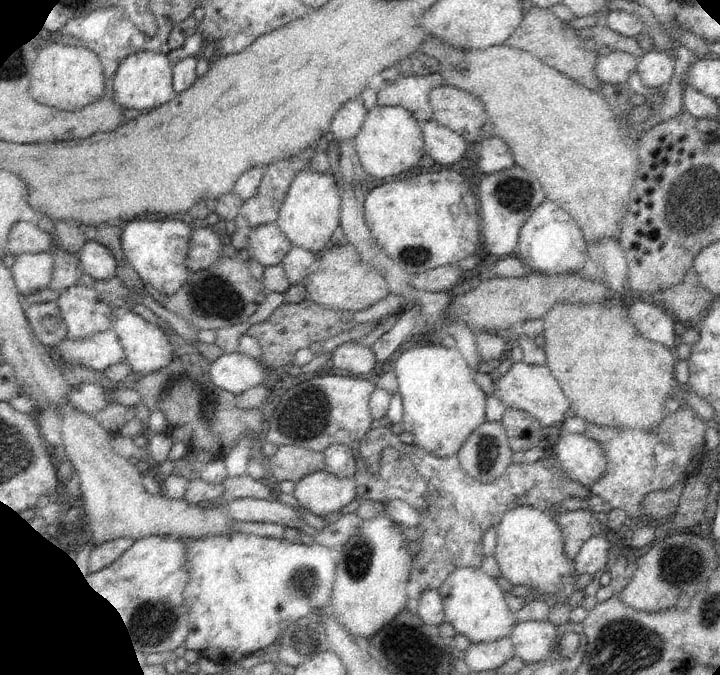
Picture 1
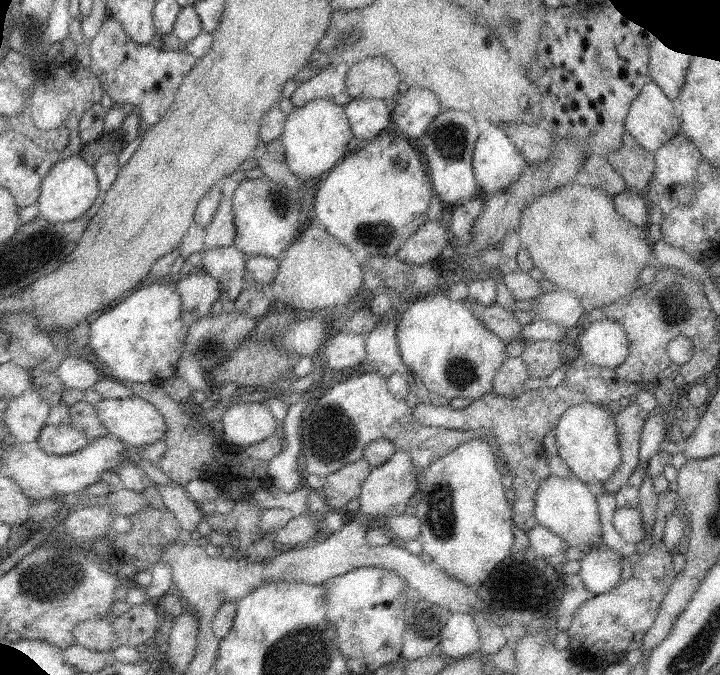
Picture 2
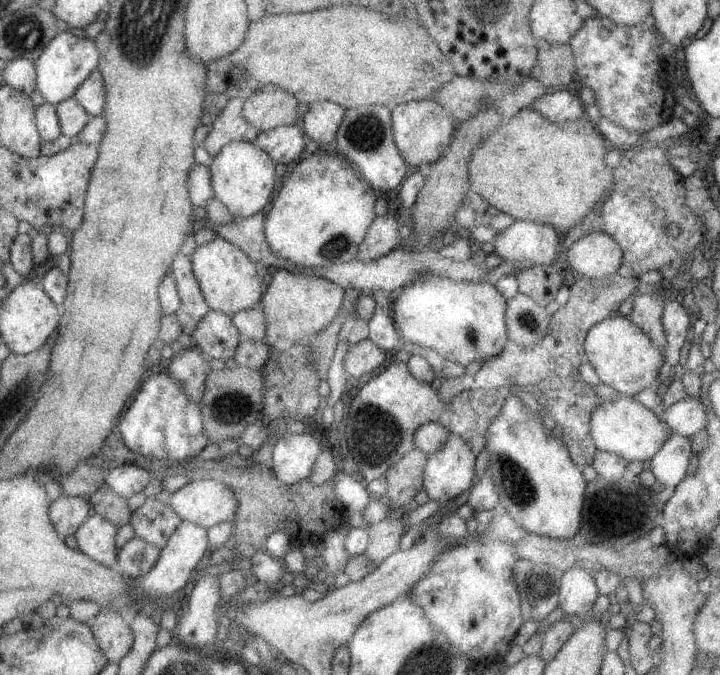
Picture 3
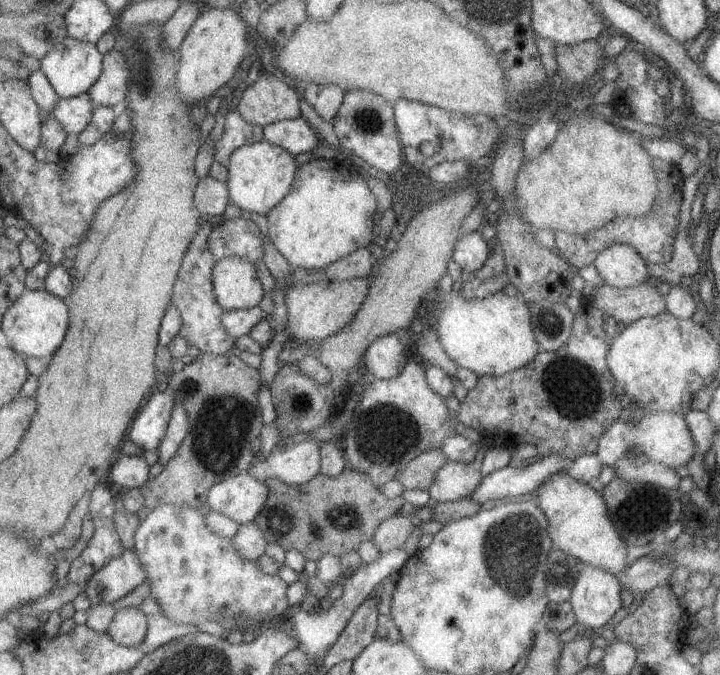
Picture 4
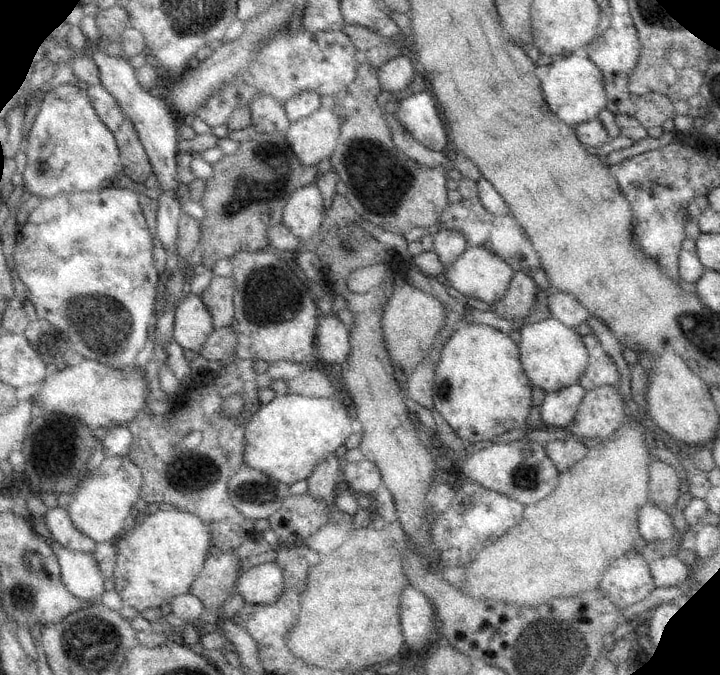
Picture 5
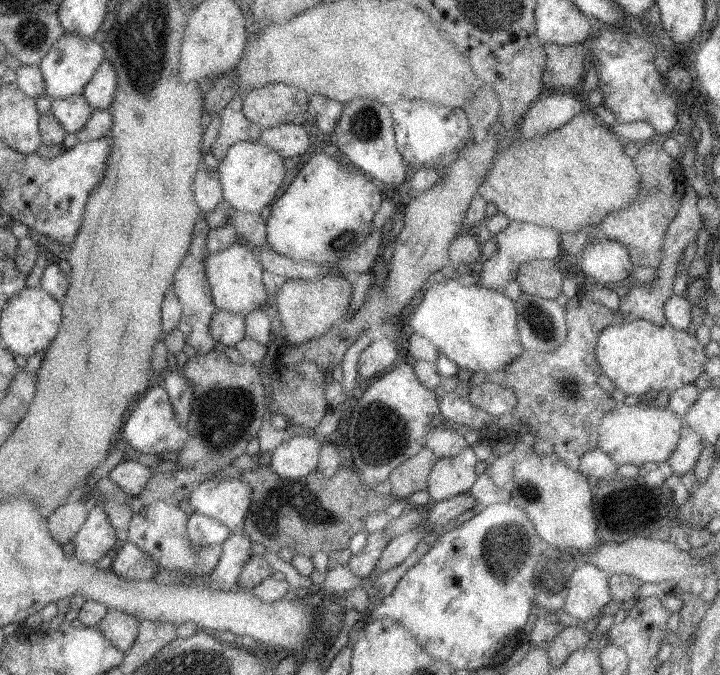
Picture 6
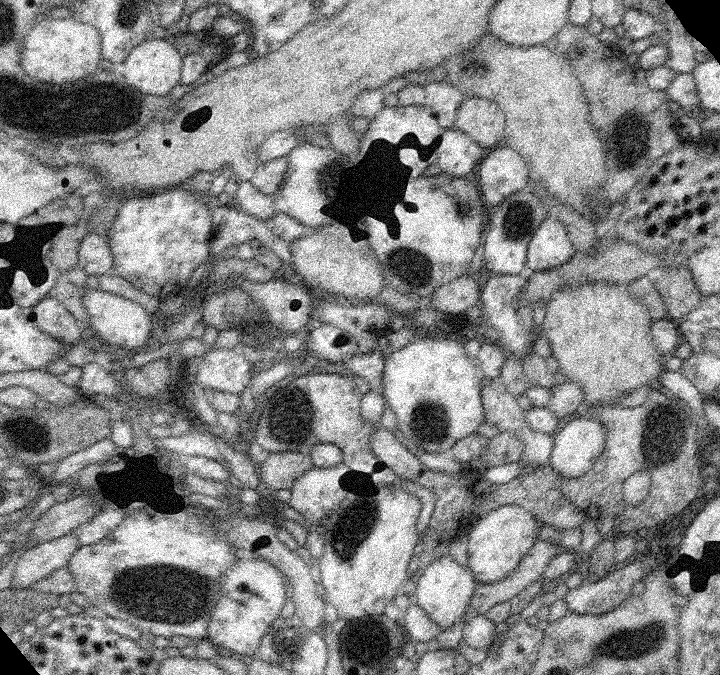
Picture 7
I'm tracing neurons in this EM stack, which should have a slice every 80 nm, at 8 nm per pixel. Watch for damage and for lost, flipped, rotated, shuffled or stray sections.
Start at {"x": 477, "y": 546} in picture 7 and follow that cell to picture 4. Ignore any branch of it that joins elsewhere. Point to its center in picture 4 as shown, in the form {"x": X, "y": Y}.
{"x": 661, "y": 361}

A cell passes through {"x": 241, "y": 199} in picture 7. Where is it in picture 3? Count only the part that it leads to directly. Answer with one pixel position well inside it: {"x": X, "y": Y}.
{"x": 216, "y": 335}

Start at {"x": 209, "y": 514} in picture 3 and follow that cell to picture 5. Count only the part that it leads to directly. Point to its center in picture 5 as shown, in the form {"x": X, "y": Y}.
{"x": 312, "y": 138}

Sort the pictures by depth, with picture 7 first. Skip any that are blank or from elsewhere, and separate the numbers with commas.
7, 2, 3, 1, 6, 5, 4

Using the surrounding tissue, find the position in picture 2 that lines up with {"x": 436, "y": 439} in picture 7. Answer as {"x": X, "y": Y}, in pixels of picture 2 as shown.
{"x": 468, "y": 380}

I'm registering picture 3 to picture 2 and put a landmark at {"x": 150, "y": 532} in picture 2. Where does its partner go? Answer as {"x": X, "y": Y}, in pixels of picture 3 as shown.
{"x": 245, "y": 610}

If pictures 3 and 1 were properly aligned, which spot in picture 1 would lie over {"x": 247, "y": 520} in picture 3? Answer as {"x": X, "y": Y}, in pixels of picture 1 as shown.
{"x": 155, "y": 378}

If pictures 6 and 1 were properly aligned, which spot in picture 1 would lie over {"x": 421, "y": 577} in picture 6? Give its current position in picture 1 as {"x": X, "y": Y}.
{"x": 227, "y": 545}

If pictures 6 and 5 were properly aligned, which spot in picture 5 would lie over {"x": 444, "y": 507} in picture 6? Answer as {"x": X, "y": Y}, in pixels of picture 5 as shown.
{"x": 175, "y": 299}

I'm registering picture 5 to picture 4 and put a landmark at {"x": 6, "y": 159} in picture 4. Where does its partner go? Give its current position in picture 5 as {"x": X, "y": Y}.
{"x": 719, "y": 170}

